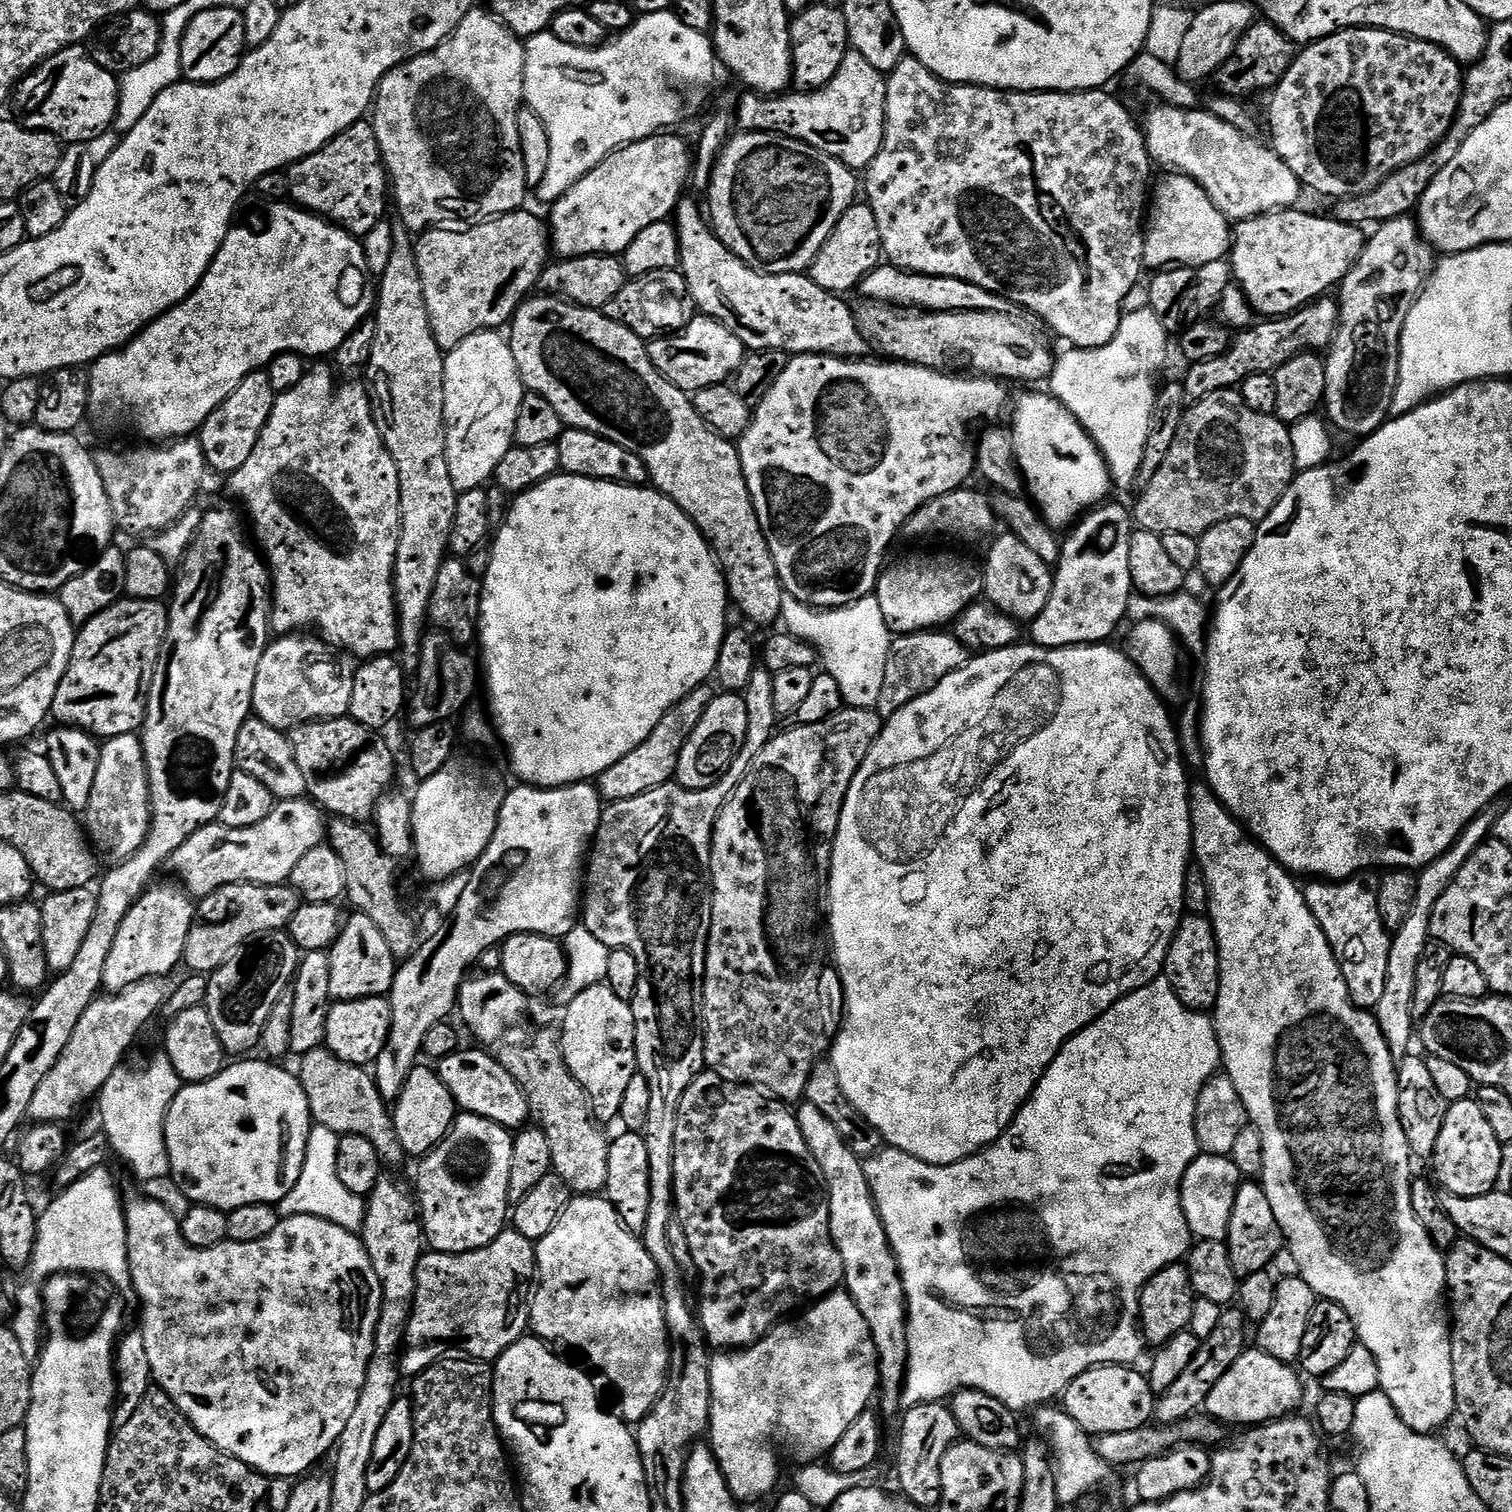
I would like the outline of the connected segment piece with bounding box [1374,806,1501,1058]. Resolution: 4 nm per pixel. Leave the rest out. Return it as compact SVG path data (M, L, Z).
M1496 806L1482 809L1461 830L1460 837L1438 859L1430 862L1425 868L1419 869L1416 877L1418 894L1414 898L1414 910L1410 910L1410 918L1406 918L1406 923L1392 936L1390 966L1386 966L1386 987L1382 999L1378 1001L1378 1006L1374 1010L1376 1020L1380 1023L1380 1029L1393 1057L1403 1058L1409 1055L1411 1048L1408 1047L1411 1046L1412 1040L1414 1044L1414 1017L1412 1014L1414 974L1418 974L1418 962L1424 957L1424 951L1430 942L1430 914L1434 910L1438 898L1442 898L1442 894L1446 894L1446 886L1450 886L1450 882L1454 882L1458 870L1462 870L1462 866L1466 866L1466 858L1470 858L1470 854L1474 854L1474 850L1478 850L1478 846L1482 846L1485 840L1492 836L1492 827L1500 814L1501 809Z

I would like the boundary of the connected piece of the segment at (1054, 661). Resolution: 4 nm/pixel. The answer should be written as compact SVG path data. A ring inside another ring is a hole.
M1031 642L1024 643L1010 648L1000 648L997 652L984 652L977 655L980 656L977 660L976 657L969 659L967 666L942 678L942 682L938 682L934 690L922 694L906 707L899 708L886 721L846 794L840 825L836 831L836 841L832 843L832 870L826 885L826 924L830 929L830 948L834 953L834 960L836 956L835 967L843 974L844 980L848 980L848 993L846 993L844 1019L835 1040L832 1041L830 1063L838 1074L838 1082L846 1098L850 1098L852 1105L866 1117L870 1126L878 1129L880 1139L885 1145L902 1150L927 1164L938 1166L946 1166L964 1160L968 1156L975 1156L989 1144L994 1144L996 1139L1011 1126L1012 1119L1027 1102L1030 1093L1036 1089L1036 1083L1043 1078L1050 1062L1054 1062L1060 1047L1074 1034L1081 1032L1087 1024L1097 1020L1106 1010L1110 1010L1114 1002L1129 996L1136 988L1145 988L1163 973L1168 947L1186 912L1184 879L1190 857L1193 855L1192 823L1188 805L1190 779L1188 780L1187 774L1184 773L1186 761L1180 751L1178 728L1173 717L1171 720L1167 710L1164 709L1165 701L1152 689L1150 682L1138 671L1127 655L1121 649L1119 652L1116 648L1108 648L1112 646L1107 643L1085 644L1079 648L1037 648Z

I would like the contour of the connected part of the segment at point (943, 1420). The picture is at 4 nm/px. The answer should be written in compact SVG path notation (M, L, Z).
M944 1402L919 1404L907 1409L903 1416L896 1464L896 1470L900 1474L899 1491L903 1499L917 1504L921 1510L935 1509L940 1502L940 1463L942 1458L946 1458L946 1450L950 1450L961 1439L960 1427L951 1407Z

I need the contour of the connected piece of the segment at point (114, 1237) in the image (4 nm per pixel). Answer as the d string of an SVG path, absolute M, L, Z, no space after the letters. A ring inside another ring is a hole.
M107 1167L95 1168L86 1174L86 1178L56 1194L60 1196L54 1197L48 1209L39 1213L32 1257L28 1269L22 1274L21 1280L24 1281L20 1289L17 1292L15 1289L10 1321L12 1333L18 1338L28 1360L35 1361L42 1347L42 1285L49 1278L59 1272L79 1272L103 1278L113 1289L128 1290L132 1287L122 1195L108 1171Z

